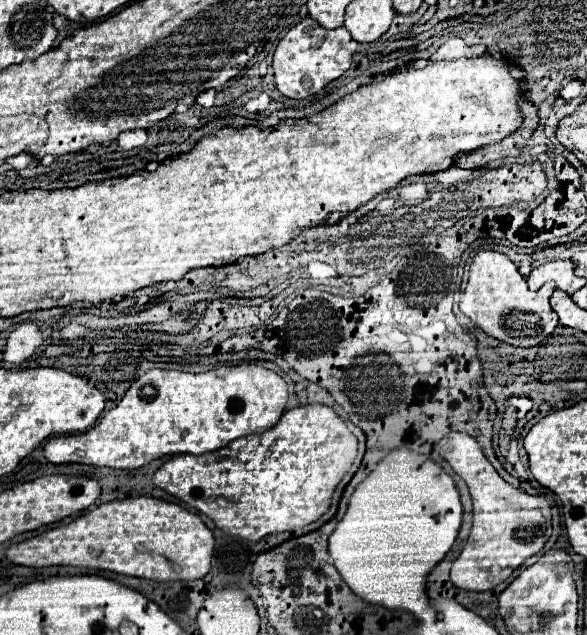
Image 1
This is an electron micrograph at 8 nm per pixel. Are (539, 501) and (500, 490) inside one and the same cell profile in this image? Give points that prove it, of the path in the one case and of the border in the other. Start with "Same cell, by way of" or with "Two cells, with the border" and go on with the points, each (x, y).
Same cell, by way of (520, 501)

